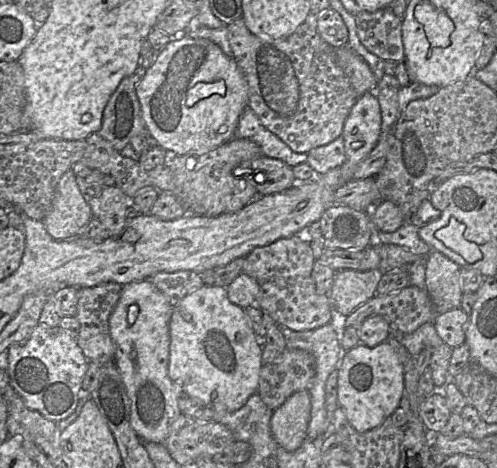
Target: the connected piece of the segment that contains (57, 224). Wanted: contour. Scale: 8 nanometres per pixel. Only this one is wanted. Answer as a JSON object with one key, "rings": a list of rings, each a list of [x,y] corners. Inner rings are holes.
{"rings":[[[72,170],[59,180],[51,208],[42,220],[47,232],[55,240],[68,240],[79,235],[92,219],[92,211],[81,195]]]}

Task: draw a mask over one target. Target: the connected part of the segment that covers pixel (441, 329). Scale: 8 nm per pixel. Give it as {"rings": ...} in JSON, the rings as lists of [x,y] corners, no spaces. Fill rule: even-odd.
{"rings":[[[461,307],[438,314],[432,324],[440,338],[451,348],[465,343],[469,315]]]}

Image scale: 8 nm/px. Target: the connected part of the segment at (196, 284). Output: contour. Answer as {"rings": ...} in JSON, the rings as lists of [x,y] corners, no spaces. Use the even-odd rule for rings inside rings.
{"rings":[[[190,270],[158,272],[146,280],[151,280],[173,306],[204,285],[202,274]]]}

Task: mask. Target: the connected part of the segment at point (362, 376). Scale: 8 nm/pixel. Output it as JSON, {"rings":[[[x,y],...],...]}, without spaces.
{"rings":[[[388,341],[375,347],[358,344],[344,352],[338,366],[338,403],[358,432],[379,427],[398,408],[404,394],[404,366]]]}

